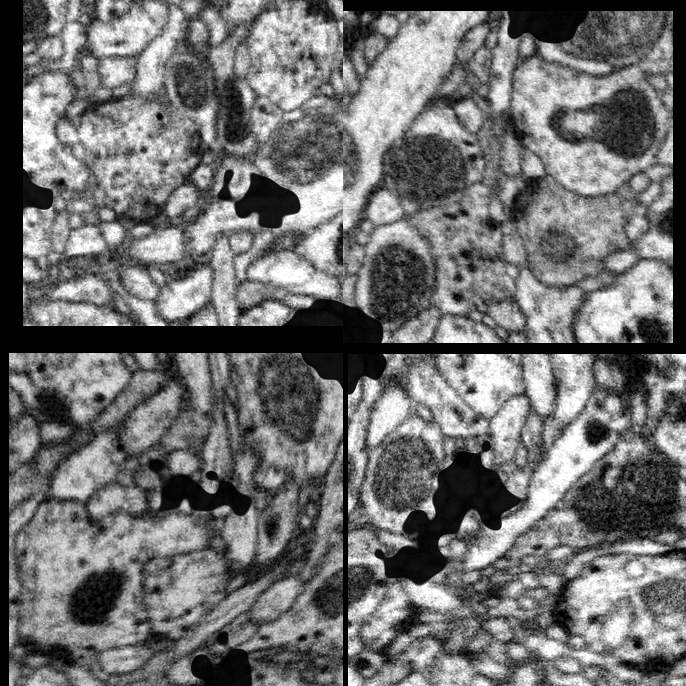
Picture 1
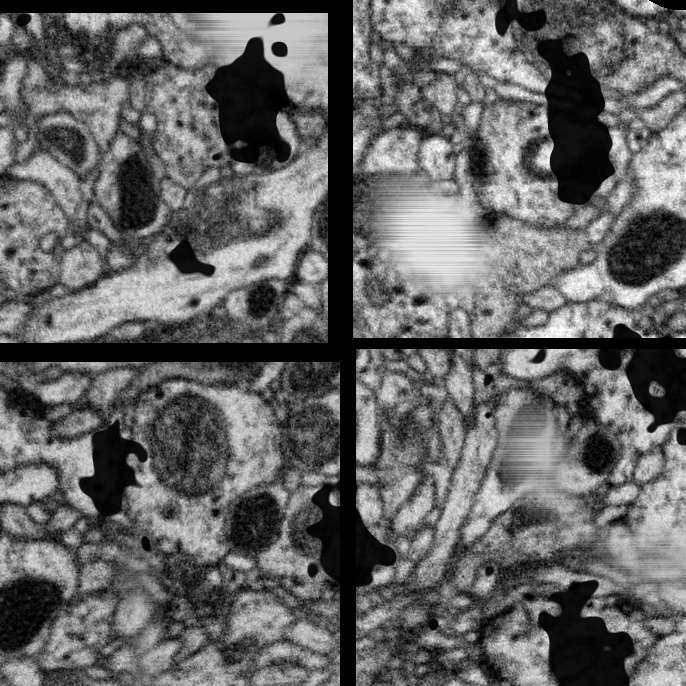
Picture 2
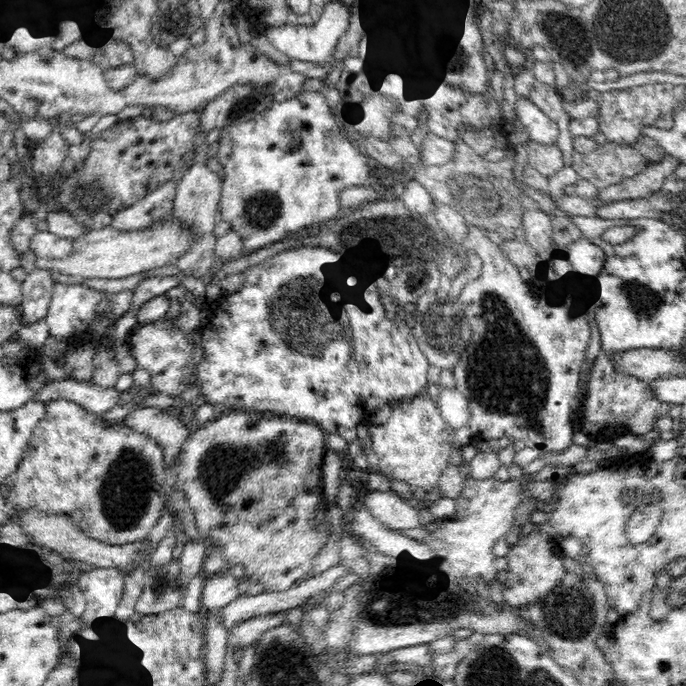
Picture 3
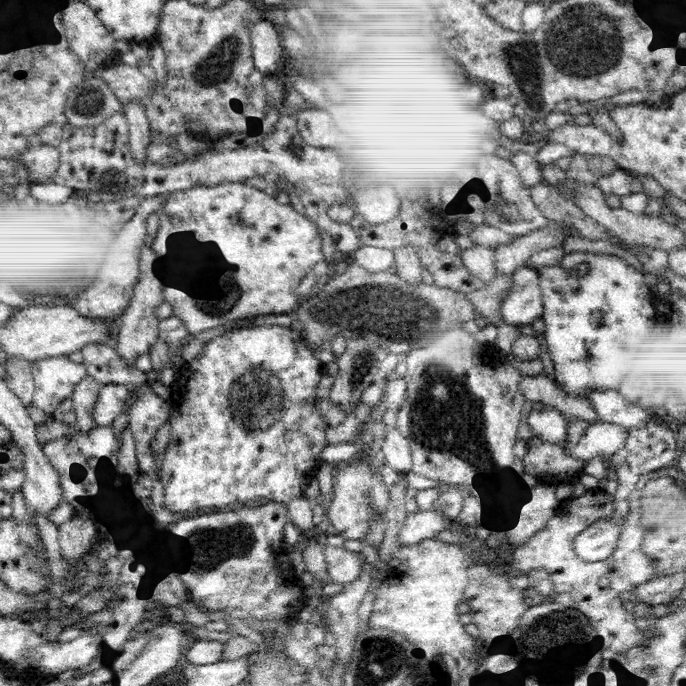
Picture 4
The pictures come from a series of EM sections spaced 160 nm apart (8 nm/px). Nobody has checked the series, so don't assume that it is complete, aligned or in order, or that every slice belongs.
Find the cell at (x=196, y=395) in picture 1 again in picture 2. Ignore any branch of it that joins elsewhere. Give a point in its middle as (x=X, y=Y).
(x=105, y=388)

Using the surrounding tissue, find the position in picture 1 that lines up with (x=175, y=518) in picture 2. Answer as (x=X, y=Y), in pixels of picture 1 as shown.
(x=277, y=477)

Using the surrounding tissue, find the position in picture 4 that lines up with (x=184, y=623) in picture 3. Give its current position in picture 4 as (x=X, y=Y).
(x=179, y=673)

